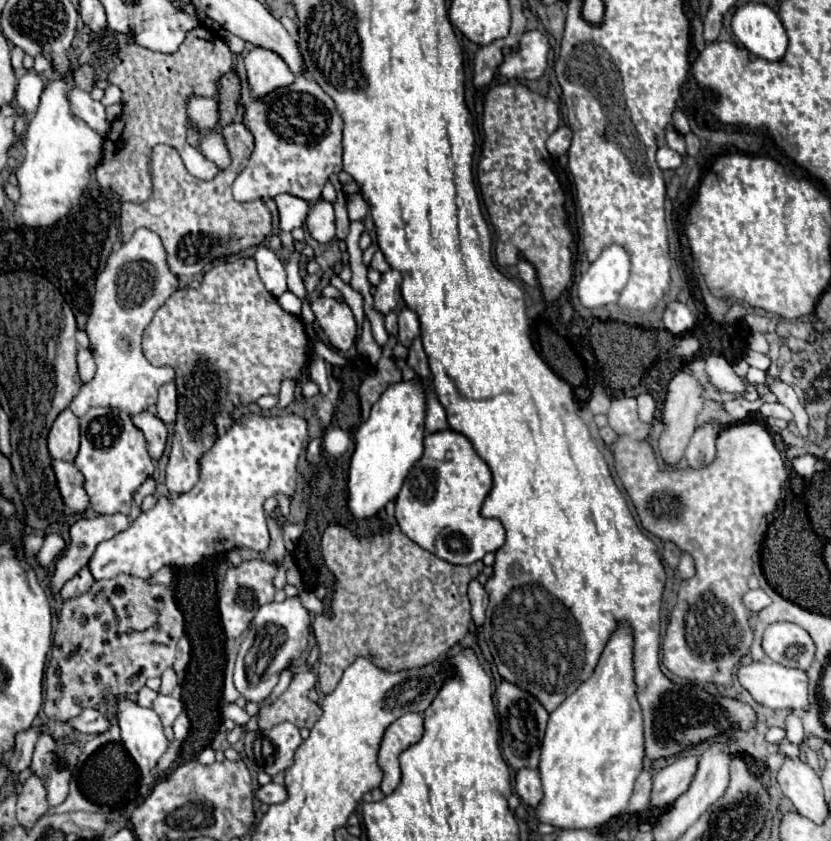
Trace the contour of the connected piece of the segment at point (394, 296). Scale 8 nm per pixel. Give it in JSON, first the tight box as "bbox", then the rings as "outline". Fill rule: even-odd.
{"bbox":[373,270,401,316],"outline":[[[389,270],[381,276],[381,282],[377,286],[377,292],[373,296],[373,308],[387,316],[391,310],[395,310],[399,298],[401,298],[401,274],[397,270]]]}

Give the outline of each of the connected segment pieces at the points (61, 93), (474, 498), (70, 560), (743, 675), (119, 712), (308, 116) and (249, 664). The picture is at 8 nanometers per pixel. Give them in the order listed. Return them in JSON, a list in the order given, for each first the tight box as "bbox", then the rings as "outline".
[{"bbox":[11,64,103,228],"outline":[[[85,64],[77,68],[75,78],[71,82],[57,78],[43,90],[39,108],[25,130],[23,162],[15,170],[21,196],[15,202],[11,214],[13,224],[29,228],[47,228],[59,222],[75,204],[79,204],[85,186],[89,184],[89,172],[101,160],[103,138],[87,124],[83,124],[83,120],[71,114],[67,92],[71,86],[83,86],[91,90],[95,82],[95,70],[97,68],[93,64]]]},{"bbox":[395,430,505,564],"outline":[[[443,430],[435,434],[425,436],[425,452],[423,458],[411,468],[397,500],[395,500],[395,518],[403,534],[407,534],[415,544],[425,548],[427,552],[435,554],[437,558],[449,562],[449,564],[473,564],[481,560],[487,552],[495,552],[505,542],[505,528],[499,520],[483,518],[479,514],[479,508],[485,500],[485,496],[491,490],[493,478],[489,466],[479,458],[471,442],[453,430]]]},{"bbox":[51,514,129,592],"outline":[[[125,514],[79,518],[71,526],[71,540],[67,550],[55,562],[55,574],[51,578],[53,592],[59,592],[63,584],[89,562],[99,542],[109,540],[127,528],[129,528],[129,520]]]},{"bbox":[737,660,807,710],"outline":[[[771,660],[743,664],[737,670],[737,680],[741,686],[767,708],[787,708],[787,710],[807,710],[807,674],[803,670],[783,668]]]},{"bbox":[115,698,169,774],"outline":[[[119,698],[115,718],[127,752],[131,752],[141,774],[149,774],[169,744],[159,716],[151,708],[143,708],[129,698]]]},{"bbox":[233,76,343,206],"outline":[[[299,76],[293,84],[277,88],[263,98],[255,98],[245,108],[245,120],[245,126],[255,136],[255,150],[247,168],[237,176],[233,184],[233,198],[237,202],[265,202],[277,194],[291,194],[307,200],[313,206],[315,198],[321,198],[321,190],[331,174],[339,174],[343,170],[343,120],[331,96],[313,78]]]},{"bbox":[235,598,311,702],"outline":[[[287,598],[285,602],[271,602],[259,608],[255,624],[251,624],[235,666],[235,686],[245,700],[261,702],[271,694],[279,682],[279,674],[291,666],[293,658],[299,658],[309,644],[309,626],[311,616],[303,608],[299,598]]]}]

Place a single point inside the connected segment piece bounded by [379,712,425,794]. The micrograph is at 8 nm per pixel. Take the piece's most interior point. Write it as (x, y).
(404, 732)

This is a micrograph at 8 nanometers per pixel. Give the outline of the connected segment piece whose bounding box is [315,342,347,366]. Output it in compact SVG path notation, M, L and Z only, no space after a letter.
M315 342L315 350L317 350L317 354L319 354L325 362L328 362L331 365L344 366L347 364L347 360L344 357L342 357L336 350L333 350L333 348L325 346L323 342Z

